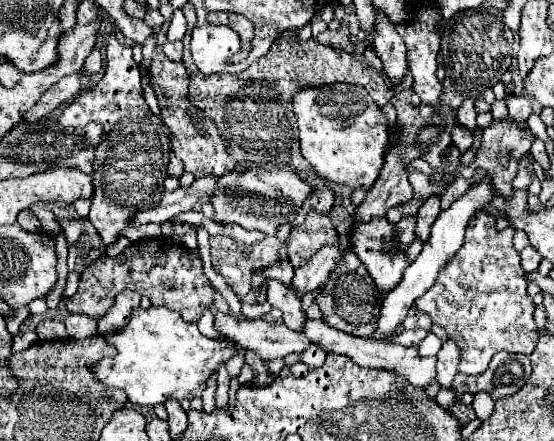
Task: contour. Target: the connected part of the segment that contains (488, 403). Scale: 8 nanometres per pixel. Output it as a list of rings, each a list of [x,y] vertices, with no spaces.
[[[478,392],[478,394],[474,394],[472,408],[474,408],[474,412],[476,412],[476,418],[486,420],[486,418],[492,414],[492,398],[490,398],[490,394],[488,394],[488,392]]]

